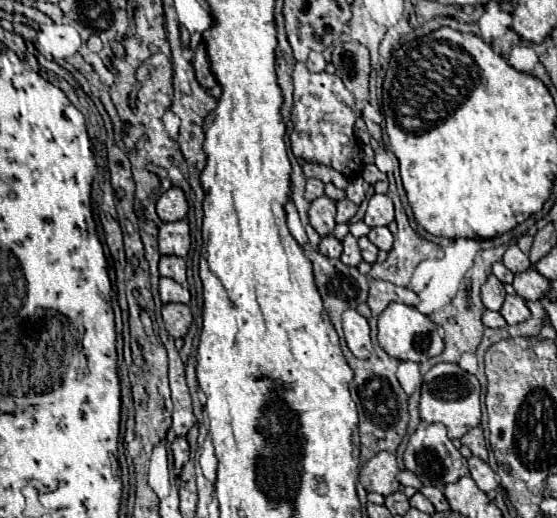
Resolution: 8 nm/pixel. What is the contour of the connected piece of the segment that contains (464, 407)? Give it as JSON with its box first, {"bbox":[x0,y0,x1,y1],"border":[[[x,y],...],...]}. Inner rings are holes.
{"bbox":[421,364,481,438],"border":[[[435,364],[425,376],[423,376],[423,386],[421,386],[421,420],[427,424],[441,422],[447,426],[447,436],[461,438],[467,434],[471,428],[479,426],[481,422],[481,402],[479,402],[479,380],[465,370],[461,370],[457,364]]]}

